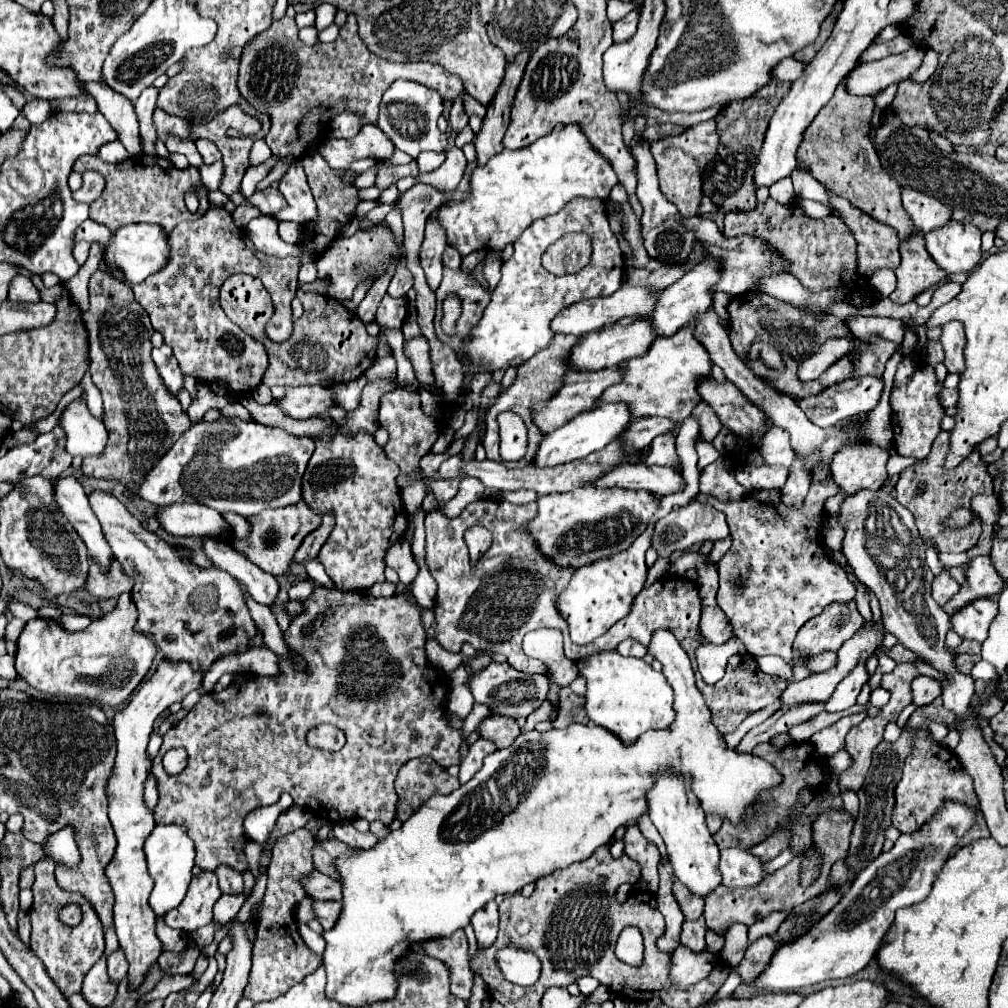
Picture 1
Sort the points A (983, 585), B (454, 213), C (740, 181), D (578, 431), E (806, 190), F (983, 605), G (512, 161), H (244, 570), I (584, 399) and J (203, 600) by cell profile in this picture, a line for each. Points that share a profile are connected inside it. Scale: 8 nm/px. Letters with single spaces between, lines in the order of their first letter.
A
B G
C
D
E
F
H
I
J

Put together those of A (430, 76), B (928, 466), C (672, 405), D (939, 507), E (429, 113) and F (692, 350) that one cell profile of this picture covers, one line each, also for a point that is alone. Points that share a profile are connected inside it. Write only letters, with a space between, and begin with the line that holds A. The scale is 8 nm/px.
A
B D
C F
E

